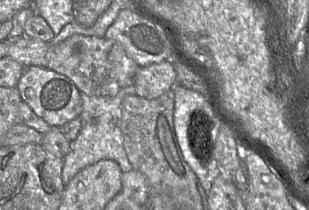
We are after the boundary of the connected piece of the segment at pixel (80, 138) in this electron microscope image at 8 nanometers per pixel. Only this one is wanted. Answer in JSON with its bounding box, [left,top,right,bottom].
[63,85,134,185]

